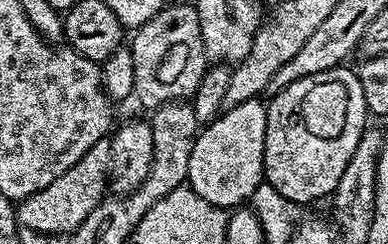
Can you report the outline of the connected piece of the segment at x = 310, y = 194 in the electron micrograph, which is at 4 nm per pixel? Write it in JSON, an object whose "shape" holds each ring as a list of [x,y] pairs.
{"shape":[[[340,65],[325,73],[313,73],[313,77],[301,77],[284,91],[270,96],[266,104],[267,124],[265,125],[265,157],[263,158],[263,177],[273,185],[283,199],[293,205],[311,203],[314,199],[326,200],[341,181],[357,141],[361,141],[364,129],[369,125],[369,112],[365,105],[365,93],[361,93],[361,81],[350,66]]]}

